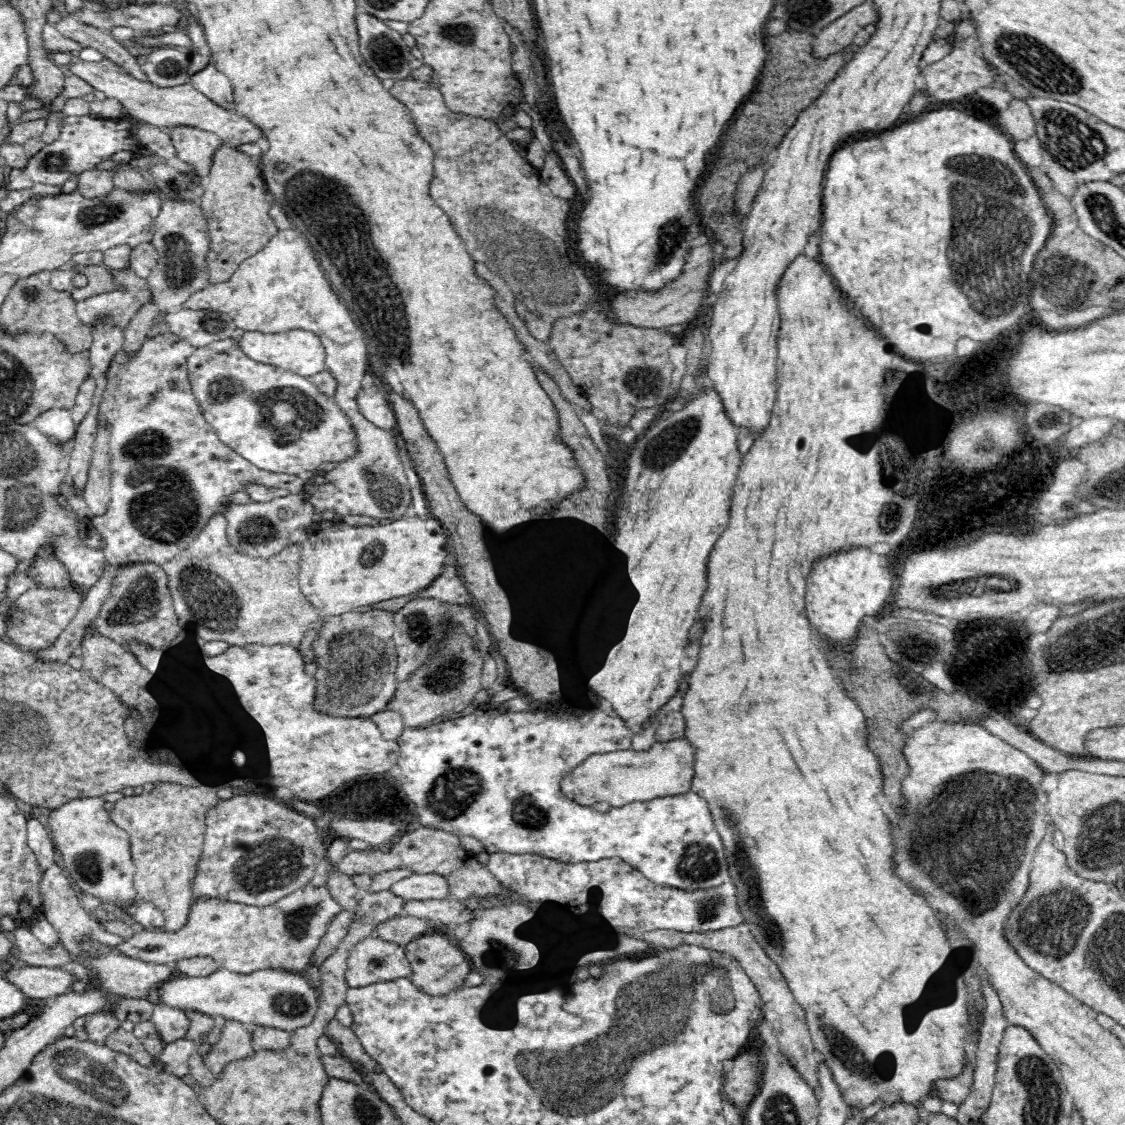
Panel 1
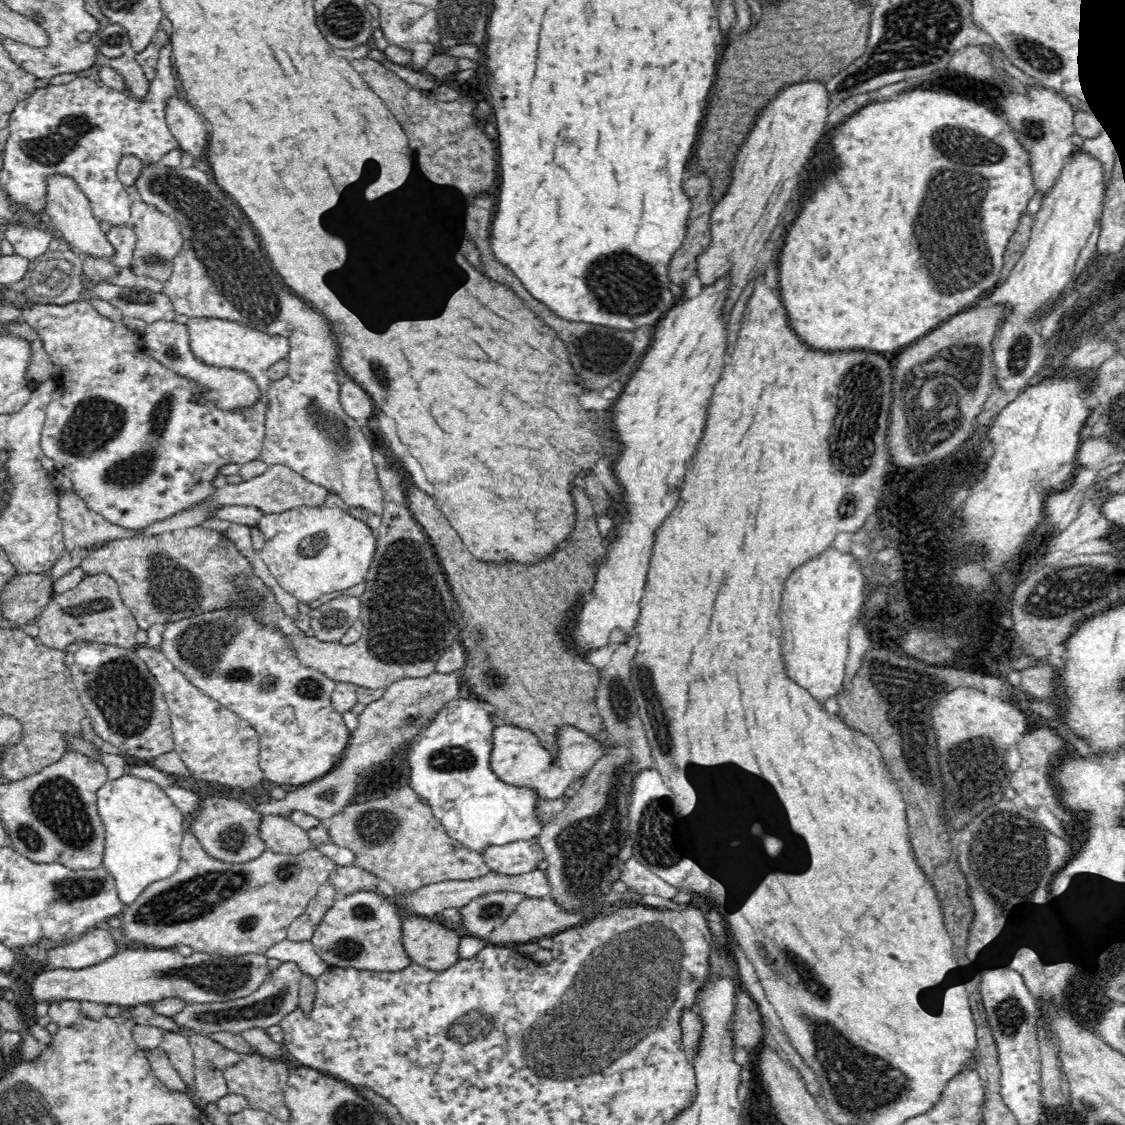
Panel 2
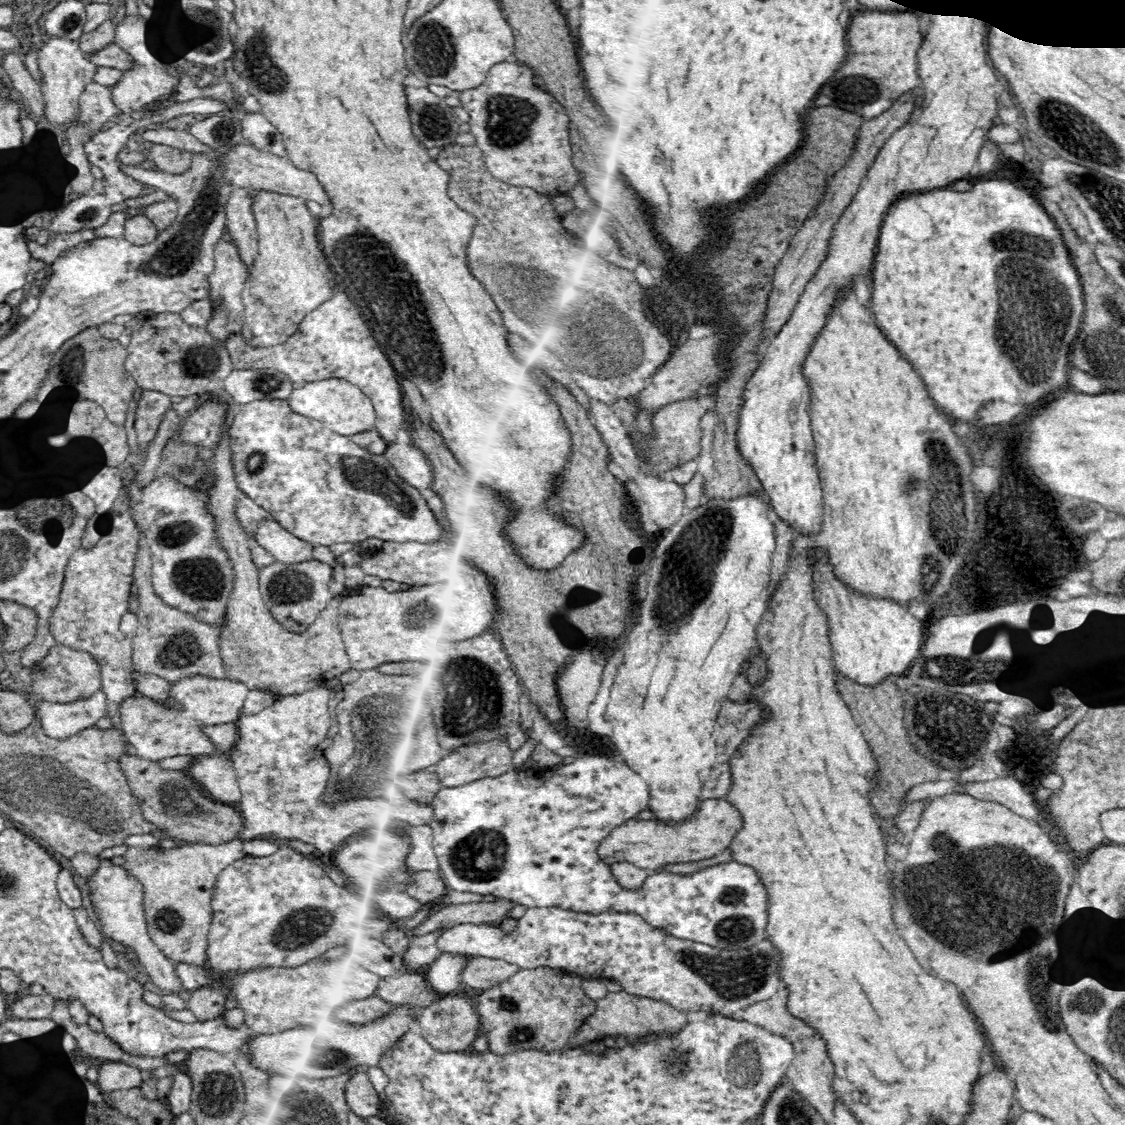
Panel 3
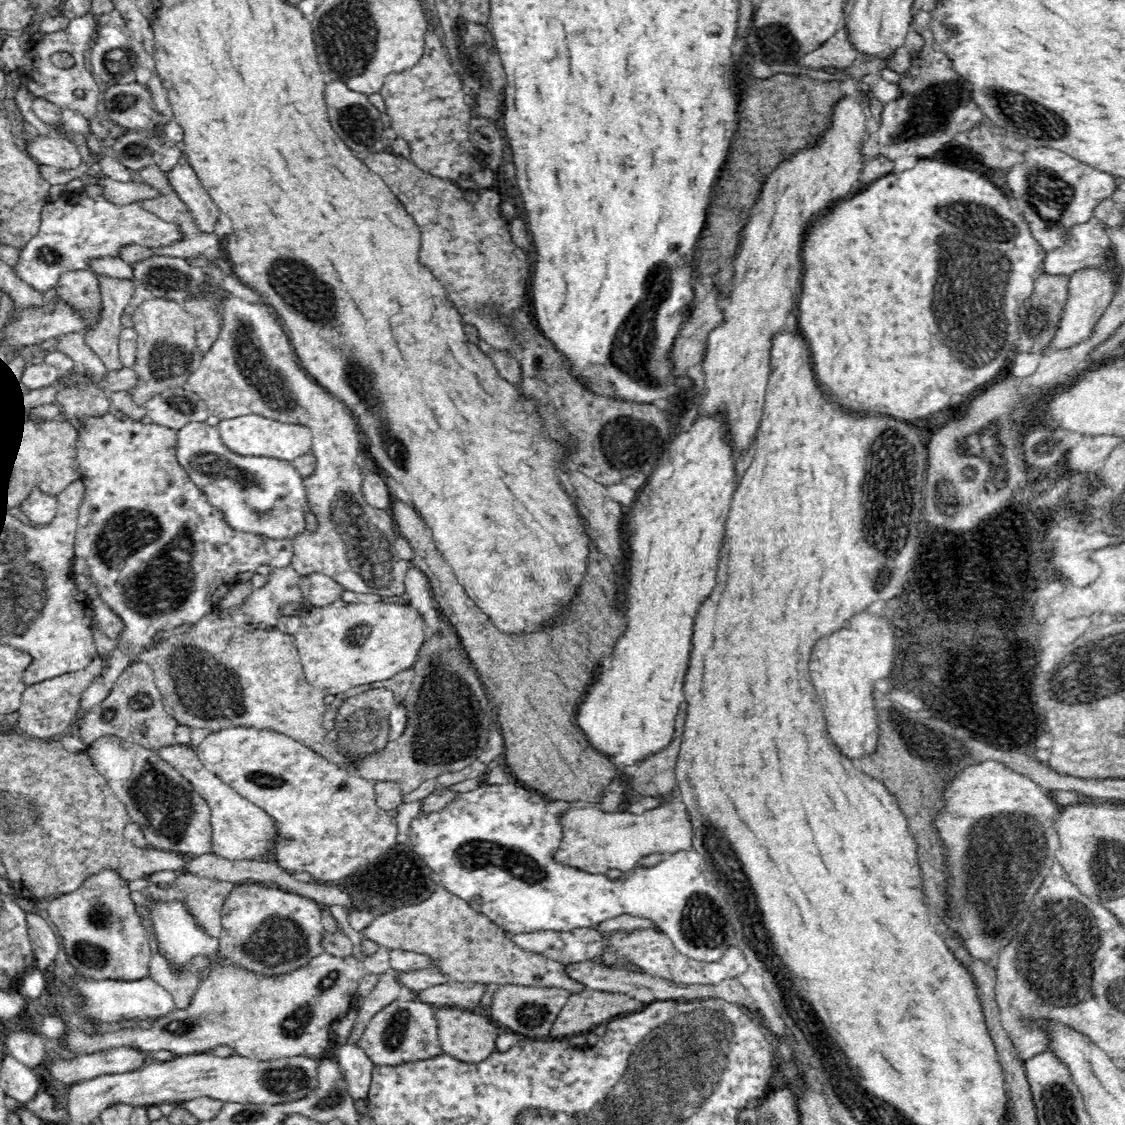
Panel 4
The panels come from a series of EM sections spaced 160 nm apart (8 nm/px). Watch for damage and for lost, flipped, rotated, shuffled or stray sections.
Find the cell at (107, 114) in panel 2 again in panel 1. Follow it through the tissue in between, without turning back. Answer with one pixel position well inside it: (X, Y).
(83, 142)

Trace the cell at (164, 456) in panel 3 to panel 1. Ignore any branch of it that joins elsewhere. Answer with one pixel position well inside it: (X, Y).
(220, 594)

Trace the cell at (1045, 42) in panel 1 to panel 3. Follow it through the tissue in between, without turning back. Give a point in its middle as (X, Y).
(1112, 84)

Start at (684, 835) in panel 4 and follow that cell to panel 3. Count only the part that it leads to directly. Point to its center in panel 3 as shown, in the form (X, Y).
(649, 844)

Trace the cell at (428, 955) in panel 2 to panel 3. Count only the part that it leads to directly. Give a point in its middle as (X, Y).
(451, 1025)

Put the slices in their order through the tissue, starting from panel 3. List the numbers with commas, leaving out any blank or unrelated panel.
3, 1, 4, 2

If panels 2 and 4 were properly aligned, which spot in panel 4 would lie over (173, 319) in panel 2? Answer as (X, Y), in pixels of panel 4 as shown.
(199, 424)

